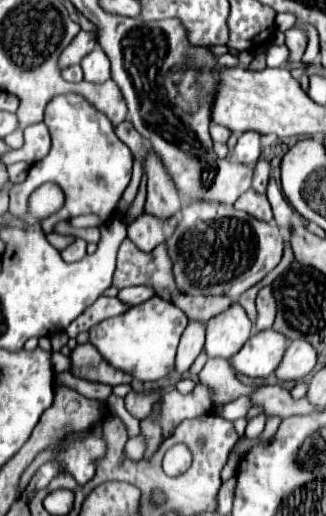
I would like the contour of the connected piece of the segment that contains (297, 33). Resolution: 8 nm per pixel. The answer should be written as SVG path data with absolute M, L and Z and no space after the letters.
M294 26L290 30L284 32L286 34L286 46L290 48L290 60L288 62L298 62L302 60L302 54L306 50L306 44L308 44L308 36L302 28Z

